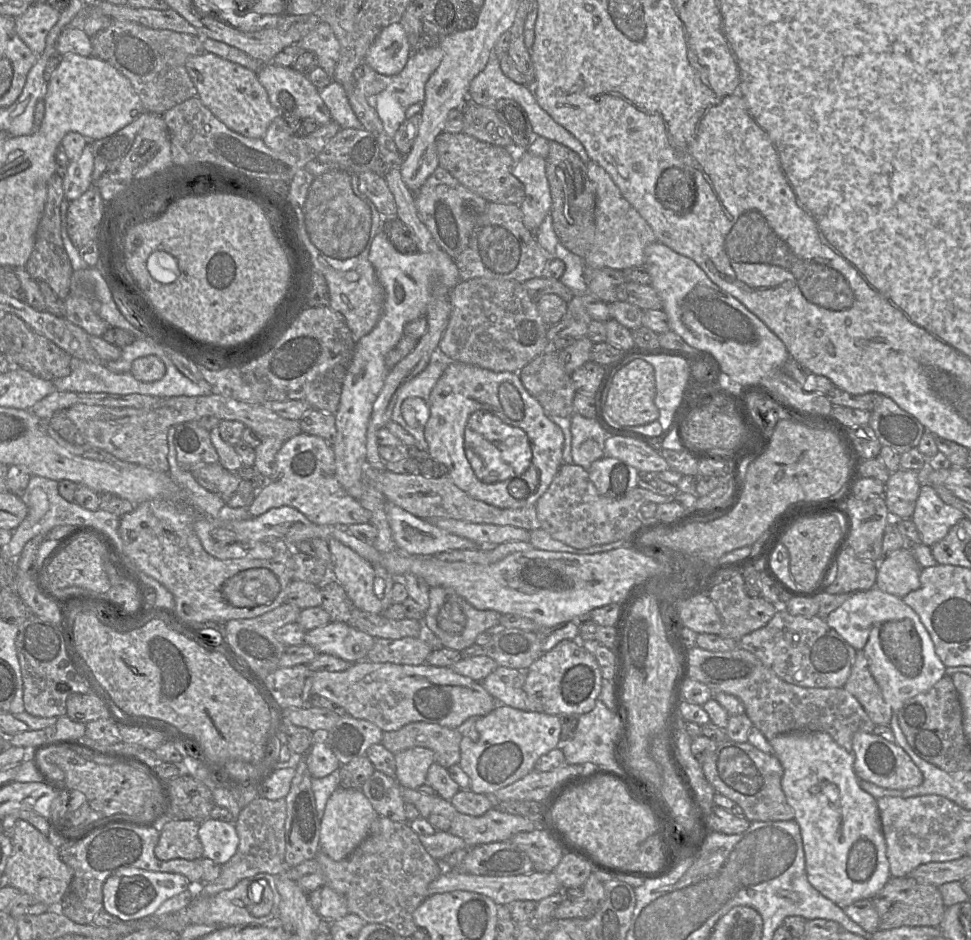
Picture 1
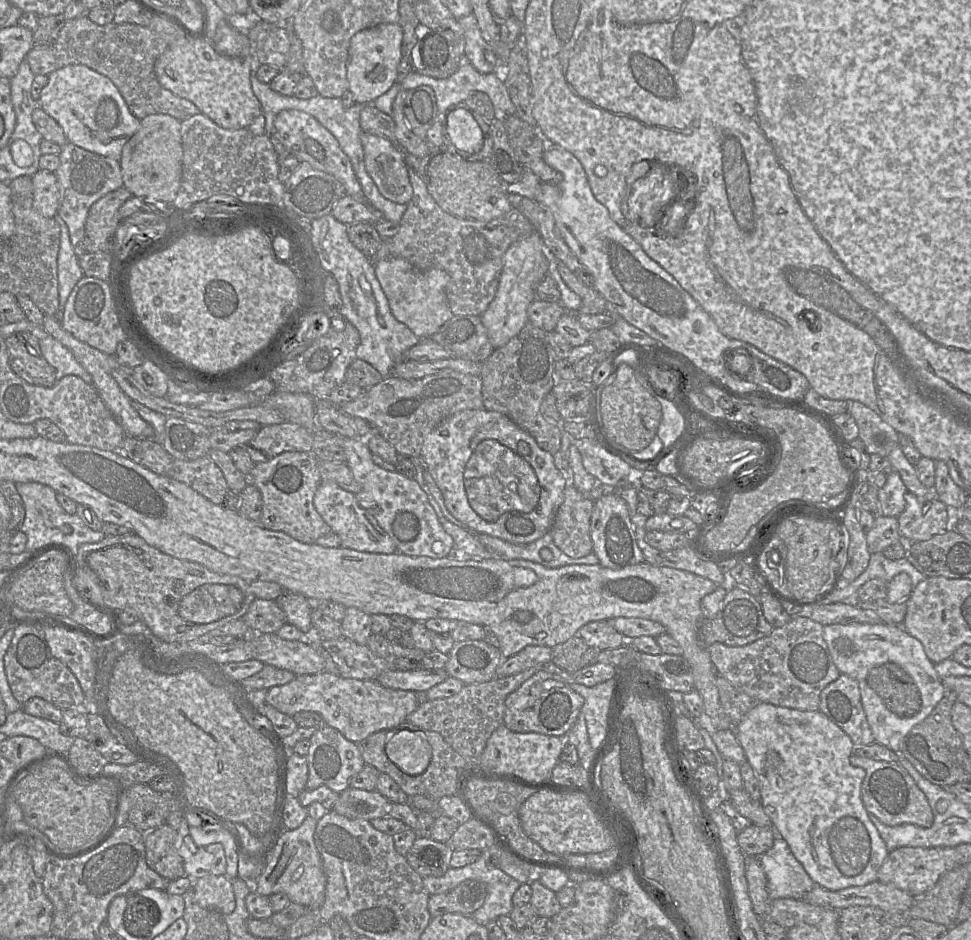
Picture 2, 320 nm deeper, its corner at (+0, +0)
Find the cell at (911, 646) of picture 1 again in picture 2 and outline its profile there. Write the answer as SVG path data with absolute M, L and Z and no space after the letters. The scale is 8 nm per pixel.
M888 662L871 669L868 685L889 711L901 718L910 718L921 709L921 696L911 675L900 665Z

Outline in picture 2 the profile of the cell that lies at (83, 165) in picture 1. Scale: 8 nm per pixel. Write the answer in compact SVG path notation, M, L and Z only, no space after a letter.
M38 169L32 176L34 207L45 217L57 214L59 189L54 172Z

